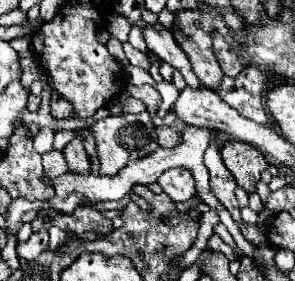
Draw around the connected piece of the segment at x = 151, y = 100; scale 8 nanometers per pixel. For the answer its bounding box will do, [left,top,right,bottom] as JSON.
[125,85,161,115]

